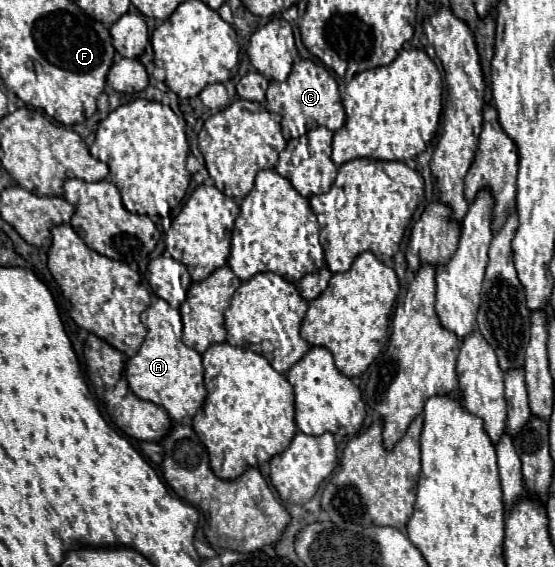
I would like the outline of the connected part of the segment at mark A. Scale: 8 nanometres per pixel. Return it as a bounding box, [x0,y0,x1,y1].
[127,298,207,422]

